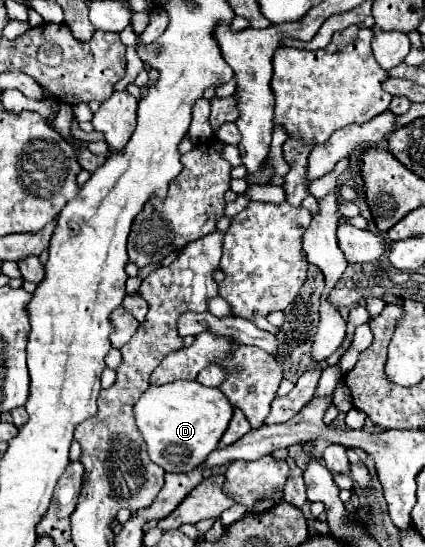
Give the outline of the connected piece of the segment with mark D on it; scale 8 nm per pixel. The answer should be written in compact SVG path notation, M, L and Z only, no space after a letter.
M178 380L164 386L150 386L140 400L134 404L134 420L138 426L138 432L142 434L148 456L152 462L156 462L164 472L190 472L202 466L212 450L216 450L222 434L228 428L228 422L232 418L232 406L230 402L220 394L218 388L208 388L198 382L190 380Z

